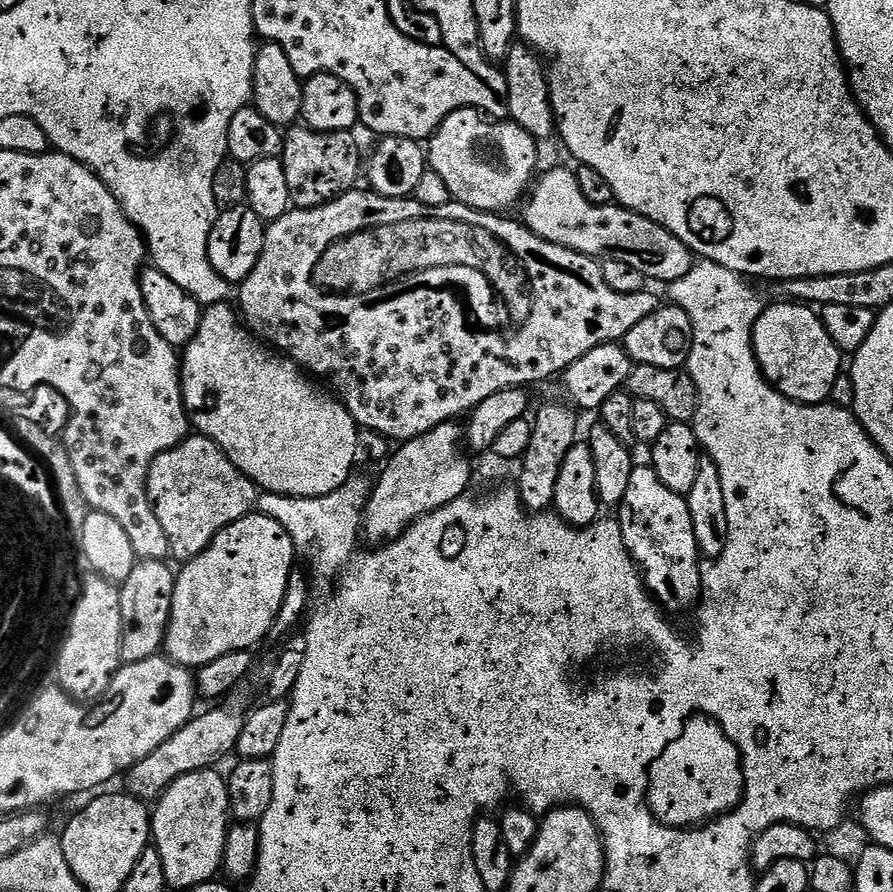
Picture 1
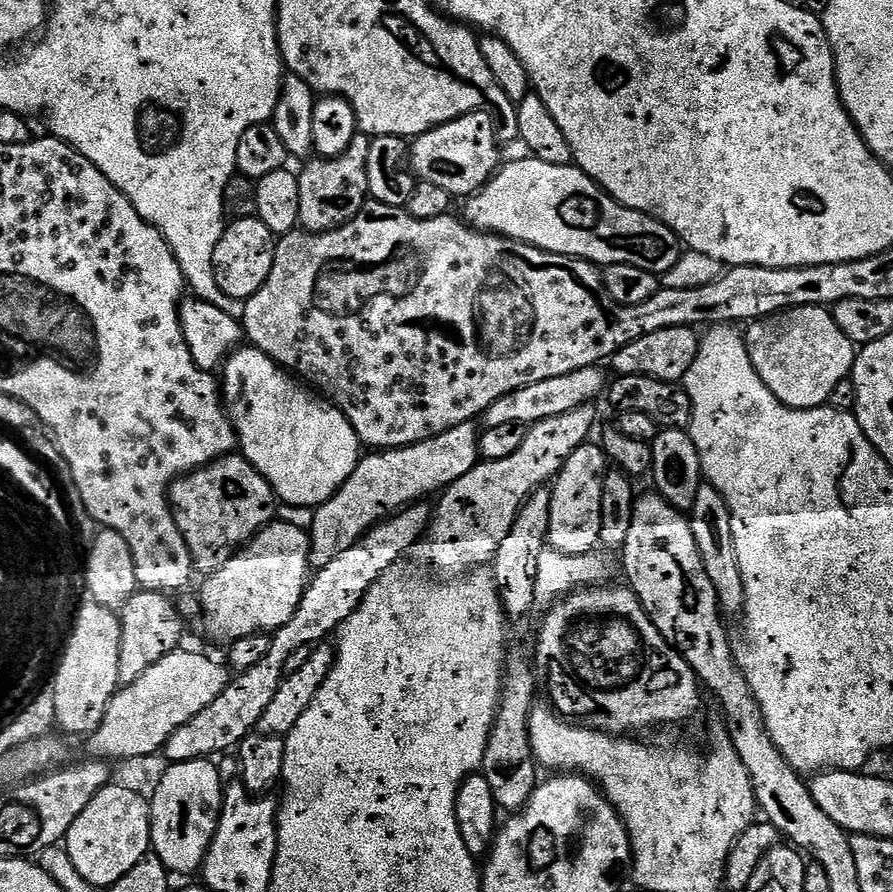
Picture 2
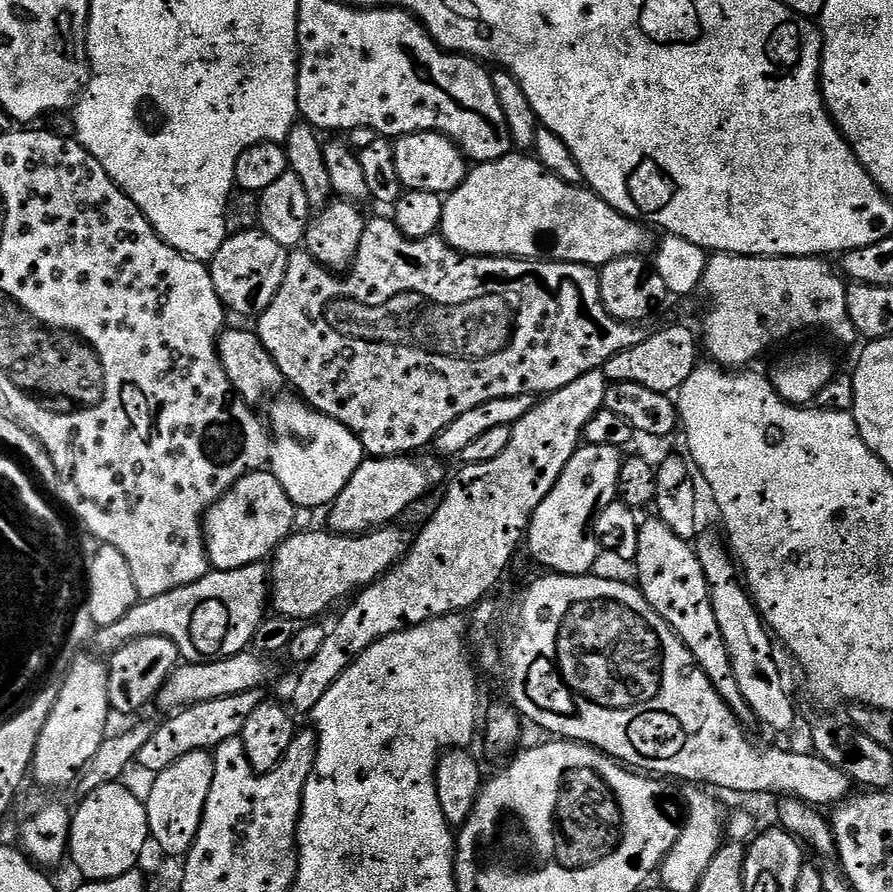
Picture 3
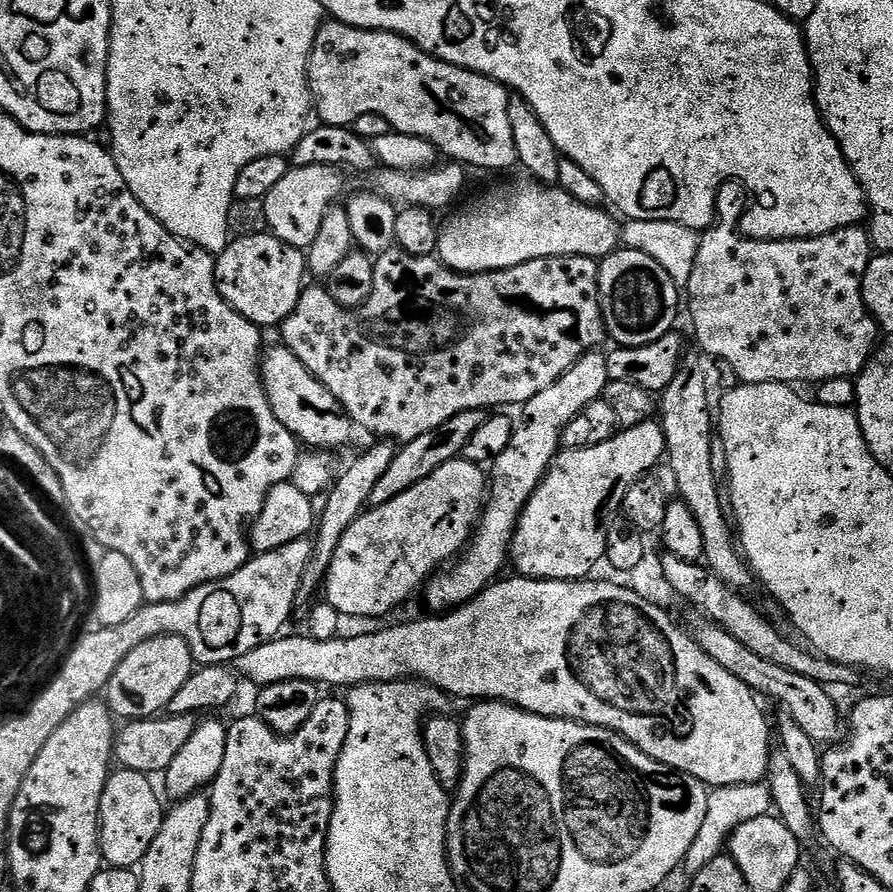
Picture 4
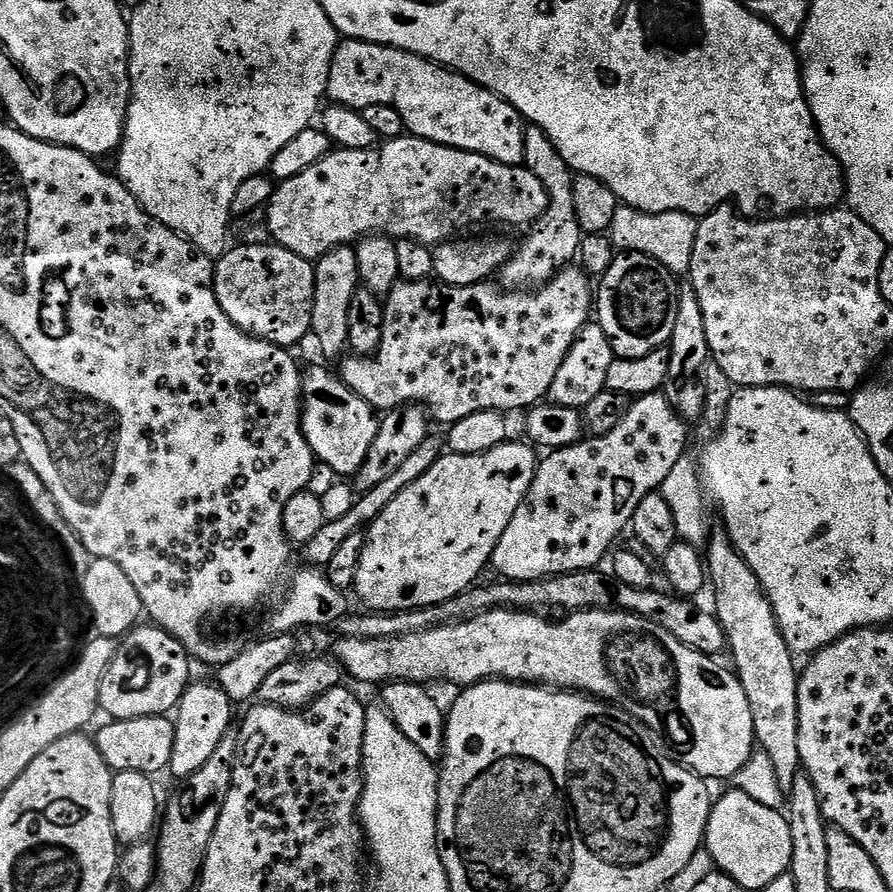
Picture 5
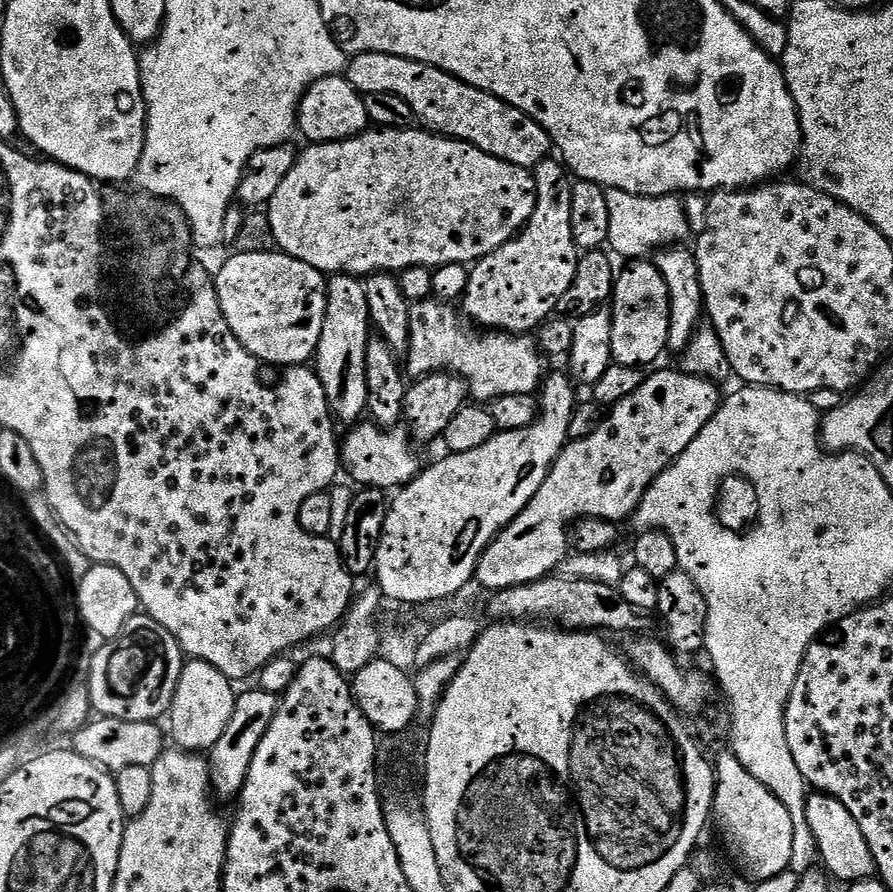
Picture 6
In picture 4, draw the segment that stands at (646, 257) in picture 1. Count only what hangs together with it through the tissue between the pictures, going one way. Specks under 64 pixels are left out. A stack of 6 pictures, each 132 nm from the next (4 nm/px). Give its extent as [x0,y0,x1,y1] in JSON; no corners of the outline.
[436,178,622,272]

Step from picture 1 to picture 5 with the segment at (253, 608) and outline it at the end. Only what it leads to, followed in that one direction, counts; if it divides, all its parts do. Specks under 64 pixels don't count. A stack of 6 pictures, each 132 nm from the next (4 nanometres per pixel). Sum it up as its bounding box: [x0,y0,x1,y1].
[356,442,538,612]

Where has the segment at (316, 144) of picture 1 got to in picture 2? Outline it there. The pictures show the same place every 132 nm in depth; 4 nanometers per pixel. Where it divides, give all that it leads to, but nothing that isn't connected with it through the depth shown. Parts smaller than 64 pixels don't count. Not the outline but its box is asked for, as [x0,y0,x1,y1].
[298,134,372,232]

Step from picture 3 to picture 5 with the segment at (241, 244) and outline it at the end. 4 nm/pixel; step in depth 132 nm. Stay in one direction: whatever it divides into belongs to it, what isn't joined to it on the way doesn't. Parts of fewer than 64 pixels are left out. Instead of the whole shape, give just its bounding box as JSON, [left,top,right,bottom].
[214,242,316,349]

